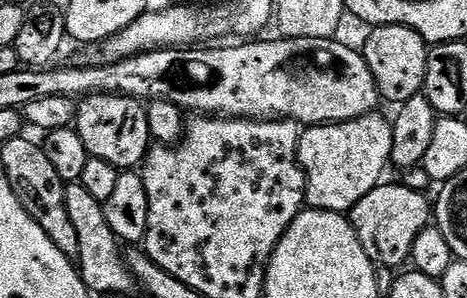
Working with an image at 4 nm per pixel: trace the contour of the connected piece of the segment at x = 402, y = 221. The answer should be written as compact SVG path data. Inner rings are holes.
M401 183L376 185L365 199L361 199L349 210L349 220L357 231L357 239L361 239L361 247L365 247L365 255L376 267L398 270L411 260L413 245L417 237L425 231L433 221L433 205L428 198Z

